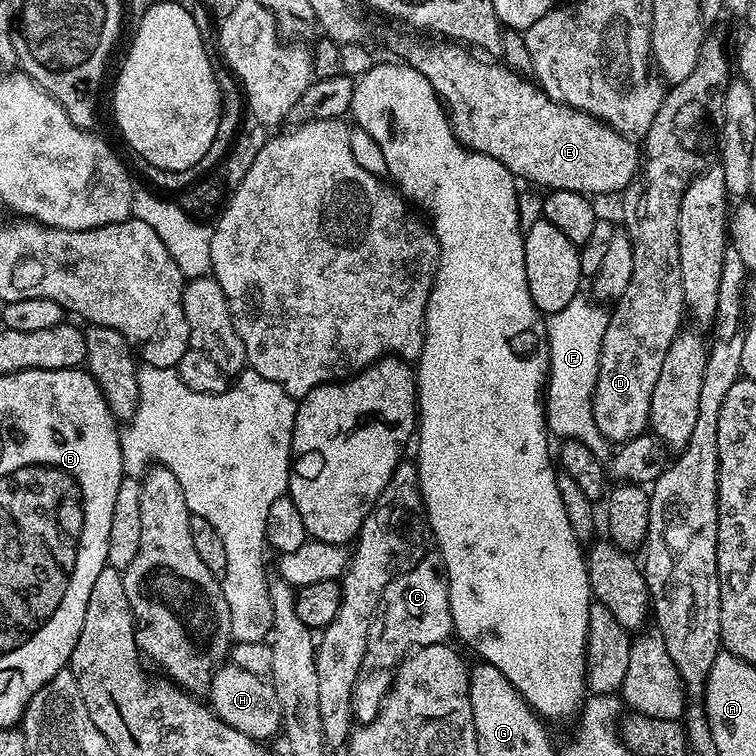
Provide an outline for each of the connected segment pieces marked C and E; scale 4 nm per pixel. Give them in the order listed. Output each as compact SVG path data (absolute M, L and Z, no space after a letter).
M432 552L414 568L390 581L370 624L367 635L364 667L359 672L351 694L353 717L362 724L374 719L391 689L392 671L412 652L426 645L447 641L453 633L452 611L449 606L448 572L439 553Z
M416 34L400 36L396 40L396 52L403 63L418 70L430 82L450 113L452 132L465 148L494 158L513 177L532 184L541 184L544 190L574 190L589 198L608 196L611 192L623 193L636 179L642 167L642 152L629 137L616 132L609 124L568 108L550 99L543 88L521 73L514 72L503 63L487 64L479 55L473 54L465 45L449 42L443 38L421 38Z

